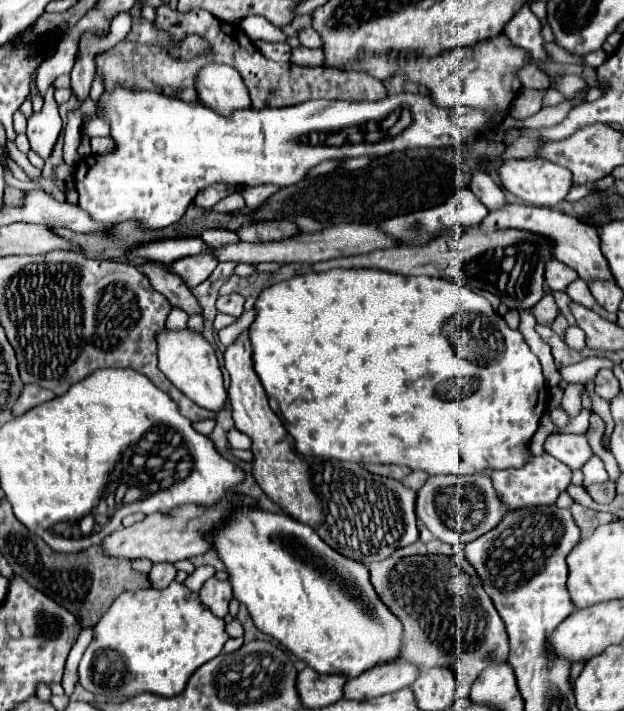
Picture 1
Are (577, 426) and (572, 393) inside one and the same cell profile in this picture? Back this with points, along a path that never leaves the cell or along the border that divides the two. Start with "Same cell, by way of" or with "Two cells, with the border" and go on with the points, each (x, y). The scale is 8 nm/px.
Two cells, with the border (570, 419), (574, 419), (574, 417), (578, 416), (581, 410), (584, 408)

